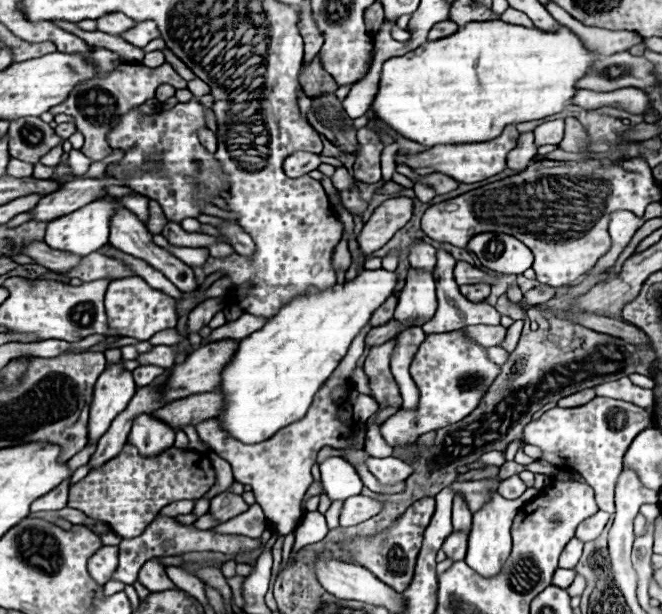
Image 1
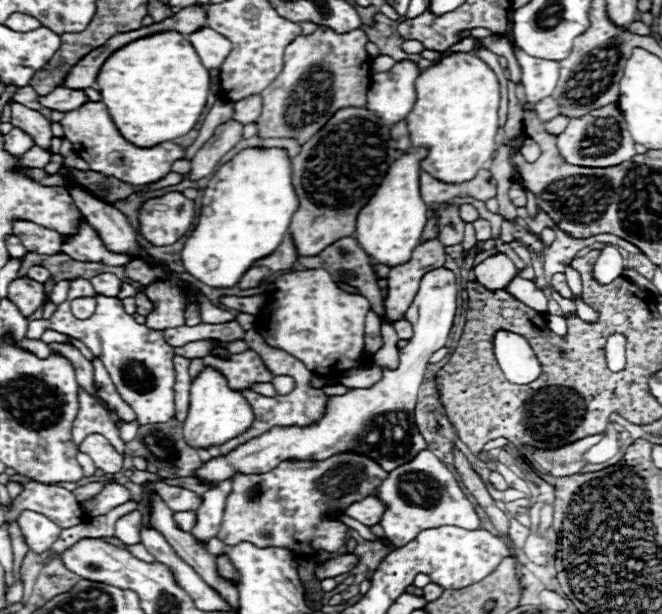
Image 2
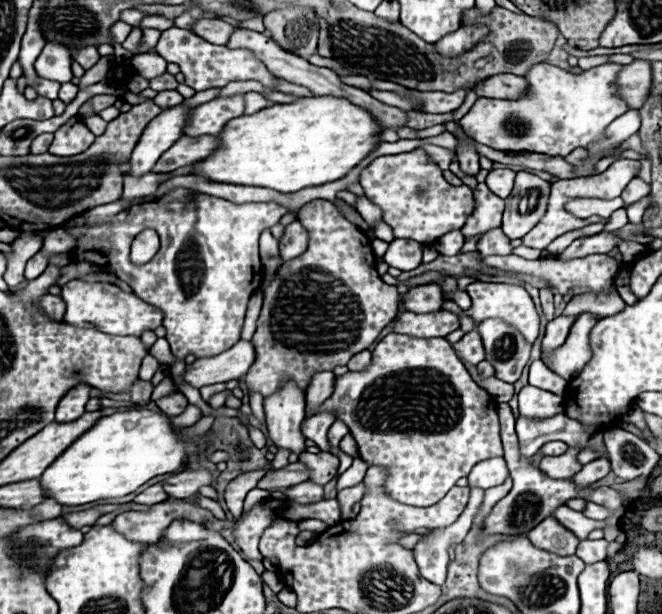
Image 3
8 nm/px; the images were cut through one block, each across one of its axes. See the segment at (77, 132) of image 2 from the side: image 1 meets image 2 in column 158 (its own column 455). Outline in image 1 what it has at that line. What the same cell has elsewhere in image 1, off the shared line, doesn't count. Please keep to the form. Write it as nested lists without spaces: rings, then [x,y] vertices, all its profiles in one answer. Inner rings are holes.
[[[506,126],[504,132],[494,138],[494,140],[488,140],[488,142],[474,142],[474,144],[442,144],[442,146],[434,146],[422,154],[416,154],[416,156],[398,156],[396,162],[400,164],[408,164],[410,168],[424,168],[424,166],[432,166],[436,168],[436,172],[442,172],[442,174],[448,174],[452,176],[454,180],[458,182],[464,182],[464,184],[472,184],[472,182],[480,182],[480,180],[486,180],[490,176],[496,176],[500,174],[504,168],[506,168],[506,154],[516,146],[518,142],[518,136],[520,132],[516,130],[516,126]]]

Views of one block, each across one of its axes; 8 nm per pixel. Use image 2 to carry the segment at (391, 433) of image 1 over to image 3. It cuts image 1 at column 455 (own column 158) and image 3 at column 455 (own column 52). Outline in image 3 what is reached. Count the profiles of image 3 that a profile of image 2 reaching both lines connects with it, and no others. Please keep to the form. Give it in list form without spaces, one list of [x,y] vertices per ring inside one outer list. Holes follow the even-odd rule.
[[[408,310],[400,312],[396,322],[394,322],[394,330],[396,334],[410,334],[414,338],[432,338],[432,336],[446,336],[454,330],[460,328],[460,320],[456,318],[456,314],[448,312],[448,310],[440,310],[434,314],[412,314]]]

